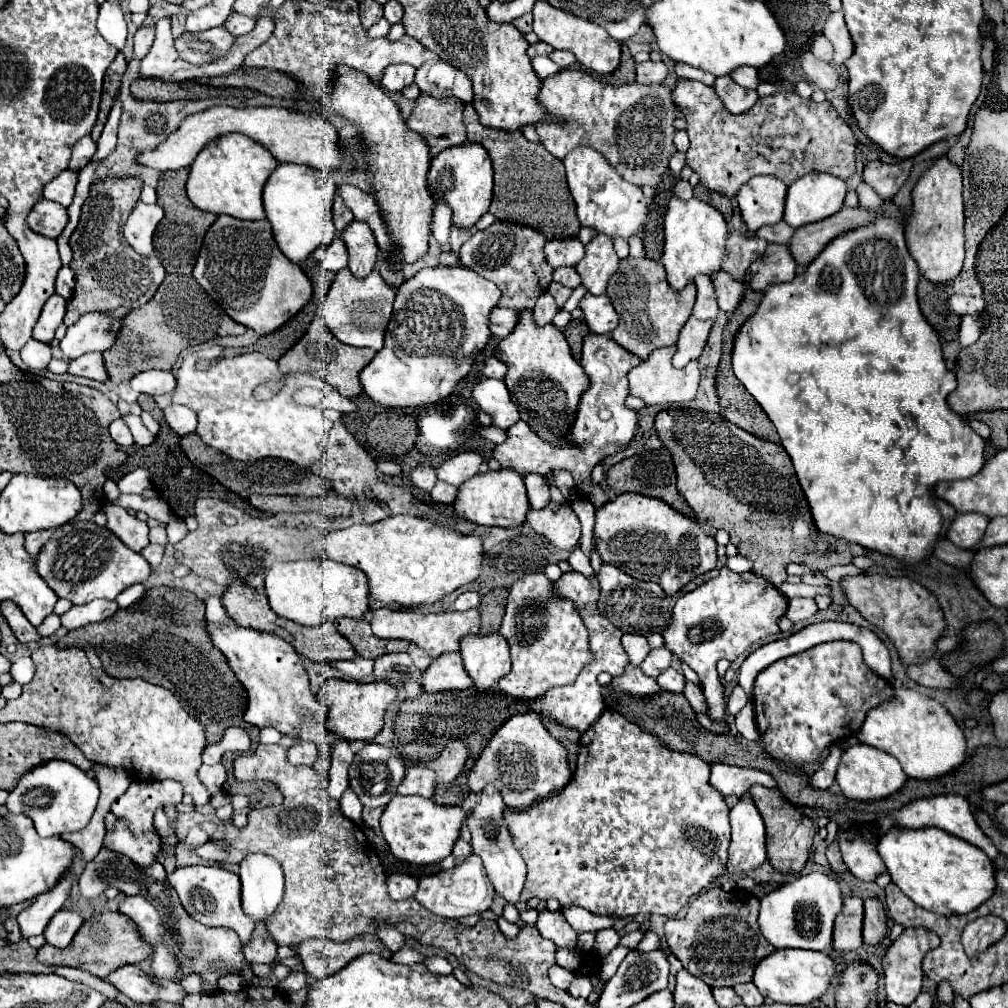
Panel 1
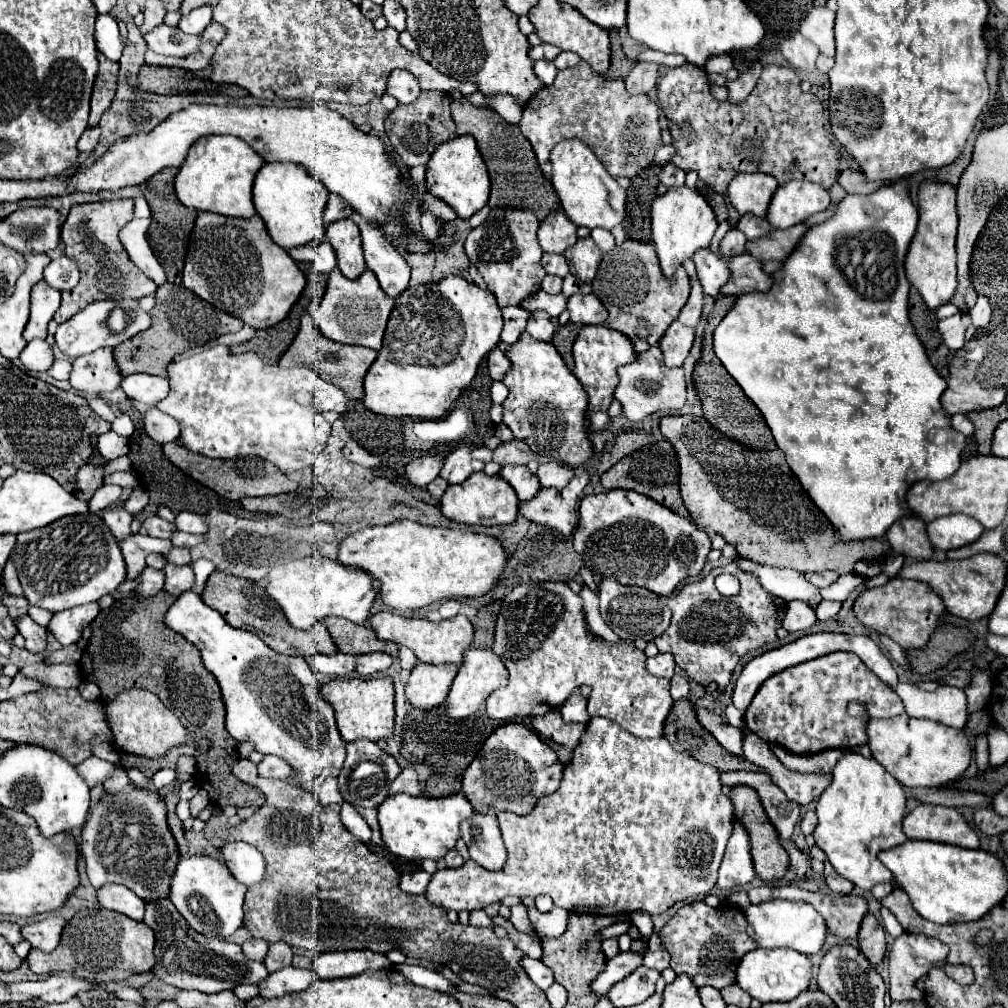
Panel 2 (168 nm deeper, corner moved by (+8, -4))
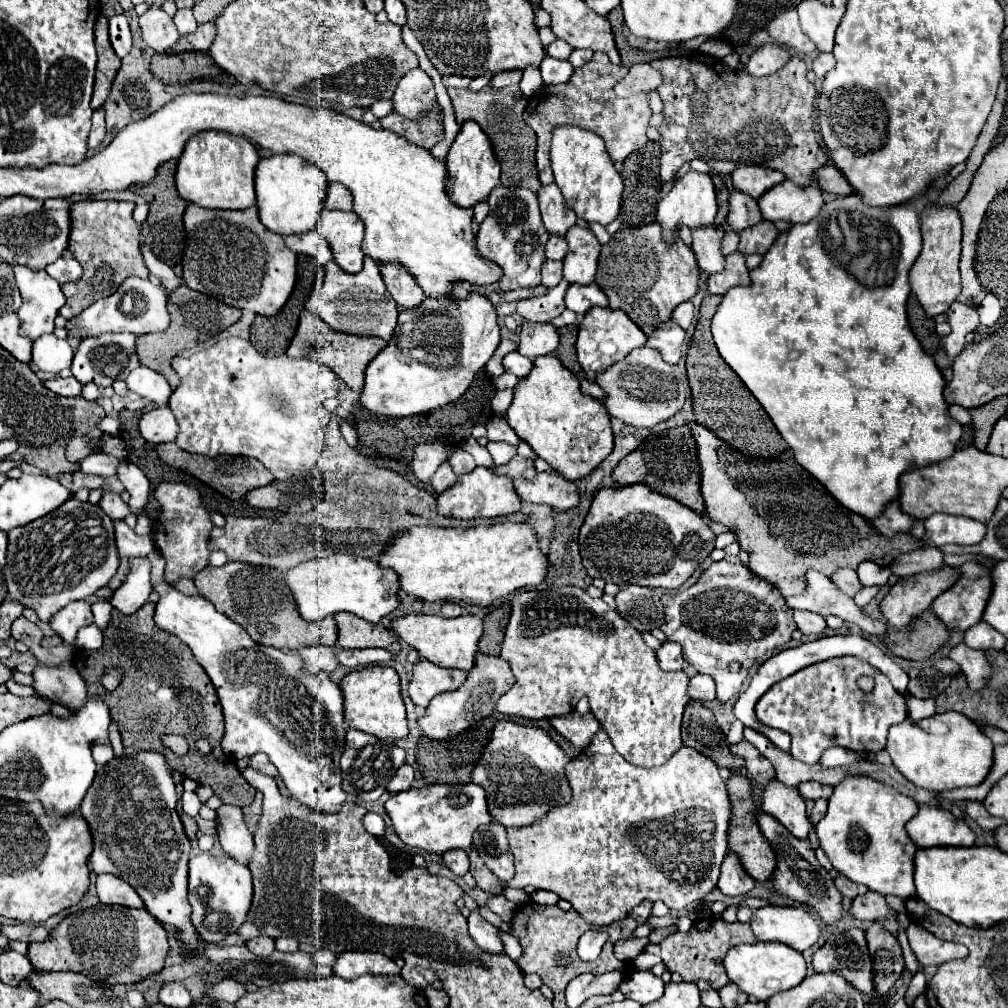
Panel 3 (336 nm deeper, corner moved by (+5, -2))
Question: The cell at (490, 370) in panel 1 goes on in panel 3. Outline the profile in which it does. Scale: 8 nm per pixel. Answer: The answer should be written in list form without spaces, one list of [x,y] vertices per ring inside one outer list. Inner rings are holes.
[[[517,351],[507,353],[505,359],[503,359],[503,365],[505,365],[507,373],[513,373],[517,377],[527,377],[529,371],[533,369],[533,361],[527,359],[527,357],[523,357],[523,355],[519,355]]]

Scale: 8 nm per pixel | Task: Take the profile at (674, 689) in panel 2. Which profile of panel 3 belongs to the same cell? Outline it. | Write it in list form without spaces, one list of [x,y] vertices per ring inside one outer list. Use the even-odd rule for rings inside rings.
[[[695,675],[689,683],[689,695],[697,701],[711,701],[715,699],[715,681],[707,675]]]

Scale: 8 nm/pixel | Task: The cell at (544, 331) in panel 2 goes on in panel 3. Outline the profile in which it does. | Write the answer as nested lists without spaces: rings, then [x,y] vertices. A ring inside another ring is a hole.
[[[525,321],[521,325],[521,333],[519,333],[519,353],[535,359],[541,355],[549,355],[557,349],[559,345],[559,335],[557,329],[551,323],[533,323],[533,321]]]

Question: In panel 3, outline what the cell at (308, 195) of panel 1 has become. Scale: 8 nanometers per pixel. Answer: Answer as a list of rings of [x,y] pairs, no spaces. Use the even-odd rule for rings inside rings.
[[[271,155],[257,163],[257,209],[261,223],[279,235],[299,235],[315,229],[327,197],[325,173],[299,155]]]

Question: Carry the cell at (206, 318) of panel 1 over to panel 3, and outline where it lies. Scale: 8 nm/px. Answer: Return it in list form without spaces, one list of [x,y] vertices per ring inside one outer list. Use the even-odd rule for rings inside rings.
[[[181,285],[177,291],[173,291],[167,305],[169,305],[169,315],[171,315],[169,329],[163,331],[163,333],[141,335],[137,339],[137,355],[139,355],[141,365],[151,367],[157,373],[161,373],[169,381],[171,389],[177,389],[179,375],[173,371],[171,359],[177,353],[181,353],[183,349],[189,349],[189,347],[197,345],[199,341],[207,341],[207,339],[215,337],[217,333],[221,333],[221,321],[223,321],[223,329],[227,329],[229,325],[239,321],[241,311],[231,307],[231,305],[227,305],[227,303],[223,303],[223,301],[217,301],[217,299],[207,297],[203,293],[197,293],[197,291],[189,289],[187,285]]]

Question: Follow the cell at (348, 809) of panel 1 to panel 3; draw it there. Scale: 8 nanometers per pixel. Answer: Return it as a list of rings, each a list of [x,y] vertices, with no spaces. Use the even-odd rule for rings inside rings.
[[[367,813],[367,815],[363,817],[363,825],[365,825],[365,829],[367,829],[371,835],[375,835],[375,837],[383,837],[383,835],[385,835],[385,821],[383,821],[383,817],[377,815],[377,813]]]

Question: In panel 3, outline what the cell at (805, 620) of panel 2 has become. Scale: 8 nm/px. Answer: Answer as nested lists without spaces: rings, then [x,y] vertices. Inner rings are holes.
[[[795,611],[795,623],[803,635],[821,635],[827,629],[825,619],[811,611]]]

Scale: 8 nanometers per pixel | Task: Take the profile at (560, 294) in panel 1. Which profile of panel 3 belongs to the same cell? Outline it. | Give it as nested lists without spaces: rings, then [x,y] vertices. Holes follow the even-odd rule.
[[[545,259],[543,269],[541,269],[541,275],[543,275],[543,285],[545,285],[545,287],[557,285],[557,283],[563,279],[563,263],[561,263],[561,261]]]

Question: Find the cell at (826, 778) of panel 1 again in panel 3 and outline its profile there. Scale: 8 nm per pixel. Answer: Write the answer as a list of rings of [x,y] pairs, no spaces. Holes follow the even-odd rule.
[[[807,781],[803,785],[799,785],[799,793],[805,797],[805,799],[829,799],[829,795],[833,793],[833,787],[831,785],[821,785],[817,781]]]

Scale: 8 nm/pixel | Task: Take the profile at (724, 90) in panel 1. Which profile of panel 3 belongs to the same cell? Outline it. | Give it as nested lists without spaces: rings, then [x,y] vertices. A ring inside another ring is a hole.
[[[765,43],[761,45],[749,59],[747,63],[747,71],[755,77],[763,77],[763,75],[771,75],[777,69],[781,69],[789,59],[791,59],[791,51],[783,45],[773,45],[773,43]]]

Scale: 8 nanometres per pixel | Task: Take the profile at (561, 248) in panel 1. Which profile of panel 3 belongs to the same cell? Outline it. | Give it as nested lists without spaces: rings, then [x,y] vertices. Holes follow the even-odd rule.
[[[555,183],[543,185],[537,191],[539,205],[541,205],[541,217],[551,235],[565,235],[569,227],[577,223],[577,215],[567,207],[563,201],[563,195]]]

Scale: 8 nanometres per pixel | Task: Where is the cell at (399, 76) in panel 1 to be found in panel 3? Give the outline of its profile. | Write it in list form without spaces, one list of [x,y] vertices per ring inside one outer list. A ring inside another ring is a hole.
[[[423,69],[409,71],[397,85],[393,95],[393,111],[407,119],[419,121],[431,109],[437,107],[437,95],[433,79]]]

